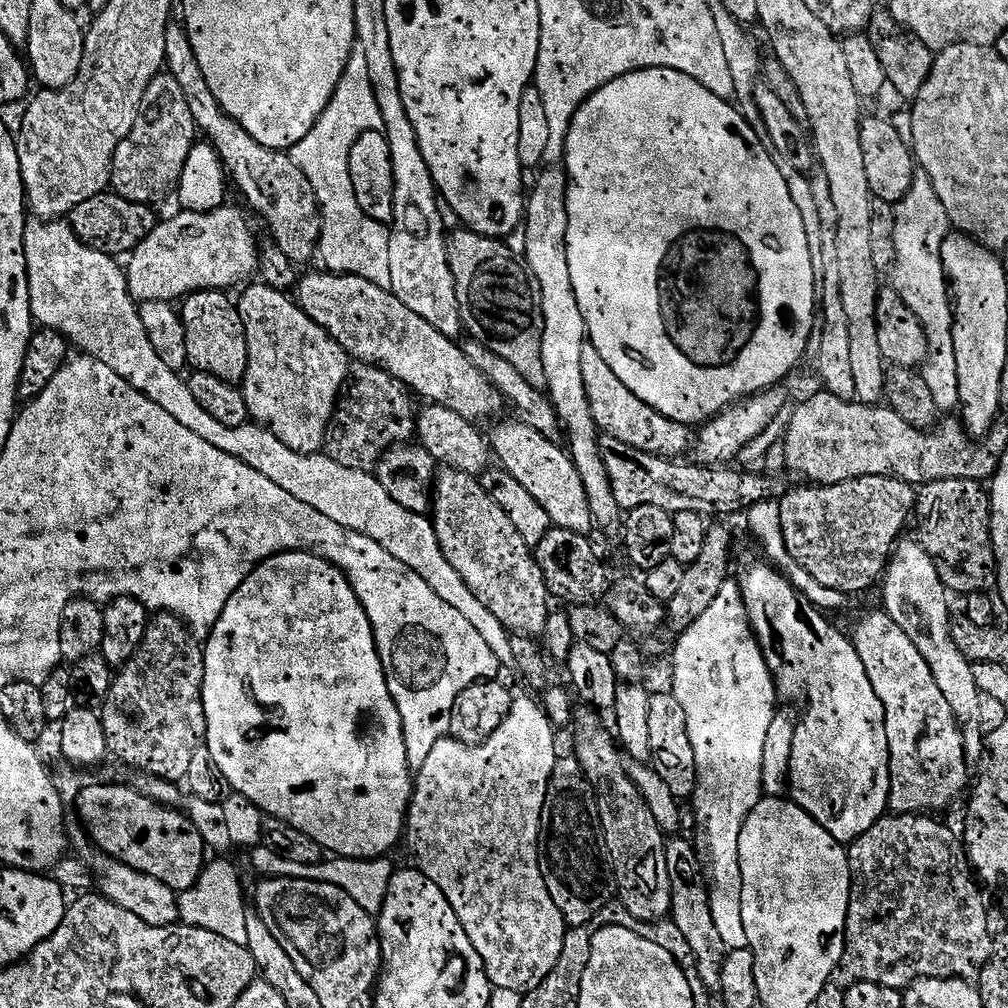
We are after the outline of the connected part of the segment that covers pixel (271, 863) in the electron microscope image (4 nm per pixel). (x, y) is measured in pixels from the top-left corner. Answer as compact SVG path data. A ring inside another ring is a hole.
M259 846L252 852L252 860L256 868L265 877L270 876L294 876L297 880L321 880L327 884L333 884L341 888L362 910L378 914L382 910L382 902L386 900L386 890L390 890L390 878L394 871L391 859L377 858L375 860L345 860L343 858L325 858L319 864L303 864L302 862L290 862L282 854L267 846Z

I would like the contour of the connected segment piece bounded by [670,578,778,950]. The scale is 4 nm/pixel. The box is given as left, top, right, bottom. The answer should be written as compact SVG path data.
M735 579L726 580L702 618L683 629L679 636L680 641L672 652L670 691L686 714L686 730L690 730L690 746L694 746L696 791L690 805L696 811L696 824L704 839L710 914L714 914L714 926L725 949L742 950L748 947L748 939L746 926L742 926L742 866L738 858L738 838L750 810L762 799L762 749L766 743L766 730L770 730L770 722L774 722L778 711L776 679L766 666L766 658L752 633L752 624L748 621L740 586Z

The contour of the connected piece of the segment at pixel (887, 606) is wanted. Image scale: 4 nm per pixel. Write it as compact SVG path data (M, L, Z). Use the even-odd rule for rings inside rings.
M901 539L898 551L888 561L888 570L882 577L882 589L884 588L883 611L887 612L914 646L918 646L918 652L922 658L926 658L926 666L930 666L930 672L934 674L934 680L942 689L946 702L954 710L956 721L960 723L962 730L962 742L966 750L966 758L969 765L979 765L984 753L985 733L982 730L982 710L978 706L980 691L978 682L974 682L973 662L968 660L966 654L958 648L952 637L952 621L954 612L948 609L950 593L947 586L938 578L938 570L926 554L926 550L920 545L919 539Z

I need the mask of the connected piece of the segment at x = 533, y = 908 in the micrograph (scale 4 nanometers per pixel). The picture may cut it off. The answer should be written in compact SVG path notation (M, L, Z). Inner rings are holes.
M517 695L510 706L510 714L480 744L467 744L461 740L445 738L434 745L434 750L430 750L430 755L426 757L426 762L415 773L414 783L412 786L412 801L408 803L408 818L406 821L406 844L412 847L412 852L416 855L415 863L421 872L446 894L446 902L454 906L454 914L458 914L458 922L462 922L462 930L466 930L466 938L474 945L474 950L484 963L484 969L488 975L488 980L492 987L502 987L503 989L516 990L520 993L527 993L529 990L536 988L554 970L558 962L558 954L562 954L564 937L566 935L566 925L558 906L554 906L554 898L550 898L550 890L546 890L546 882L542 878L540 869L540 823L542 822L542 806L546 802L546 790L550 782L550 774L554 770L554 762L558 755L556 749L557 729L552 727L548 721L548 715L544 713L543 707L536 704L528 696Z

